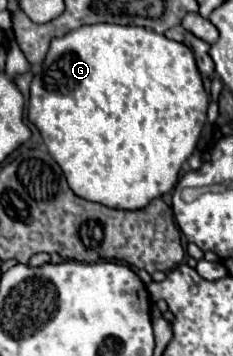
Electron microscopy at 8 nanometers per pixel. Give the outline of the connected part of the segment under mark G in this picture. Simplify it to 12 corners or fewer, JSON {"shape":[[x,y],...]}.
{"shape":[[83,25],[29,121],[77,197],[175,187],[209,97],[187,45]]}

